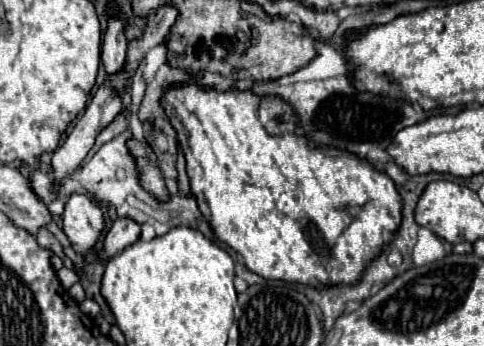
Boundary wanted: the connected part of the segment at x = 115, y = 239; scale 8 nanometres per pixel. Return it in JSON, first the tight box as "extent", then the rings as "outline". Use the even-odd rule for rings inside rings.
{"extent":[101,218,141,258],"outline":[[[117,218],[115,224],[107,230],[101,258],[115,256],[115,252],[137,242],[139,236],[141,236],[141,224],[139,222],[135,222],[131,218]]]}

